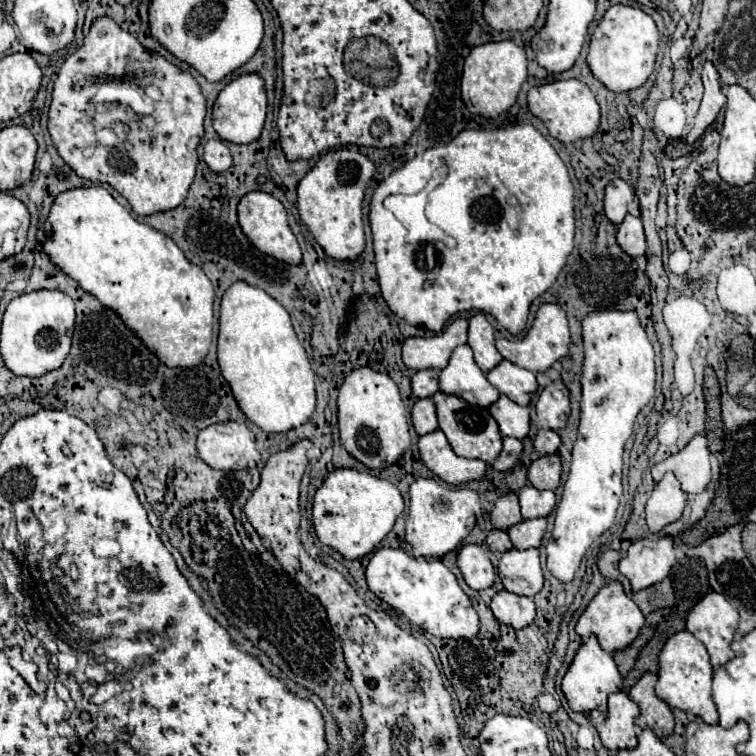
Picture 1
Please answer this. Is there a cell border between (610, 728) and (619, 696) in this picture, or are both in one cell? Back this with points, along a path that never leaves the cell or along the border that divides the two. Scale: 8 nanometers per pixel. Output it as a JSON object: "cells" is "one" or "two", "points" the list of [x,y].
{"cells":"one","points":[[615,712]]}

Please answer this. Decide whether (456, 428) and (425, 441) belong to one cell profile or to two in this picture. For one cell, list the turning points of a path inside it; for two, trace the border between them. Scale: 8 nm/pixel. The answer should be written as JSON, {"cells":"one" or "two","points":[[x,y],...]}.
{"cells":"two","points":[[439,428],[448,438],[448,443],[450,443],[456,455],[466,457],[466,459],[479,459],[488,465]]}

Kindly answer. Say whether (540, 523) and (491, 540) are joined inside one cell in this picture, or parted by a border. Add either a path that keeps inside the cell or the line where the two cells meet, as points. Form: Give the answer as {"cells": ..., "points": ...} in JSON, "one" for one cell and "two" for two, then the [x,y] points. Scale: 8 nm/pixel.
{"cells":"two","points":[[506,531],[506,533],[510,536],[510,541],[512,541],[513,543],[513,548]]}

